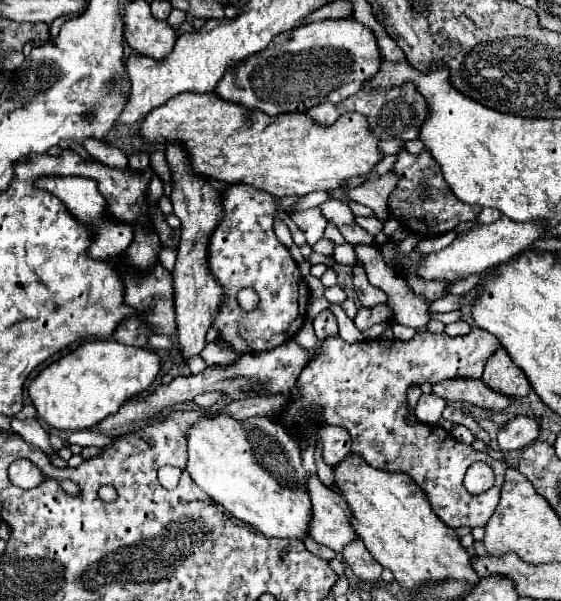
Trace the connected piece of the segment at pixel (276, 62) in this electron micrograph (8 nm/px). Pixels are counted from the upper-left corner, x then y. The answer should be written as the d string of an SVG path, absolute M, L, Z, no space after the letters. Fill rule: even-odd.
M354 16L340 20L318 20L276 36L276 40L272 40L272 44L268 44L266 50L248 56L242 64L236 66L238 82L230 82L230 72L228 72L224 76L228 82L224 82L222 78L214 92L224 100L242 104L246 108L260 108L270 116L276 116L280 112L306 112L308 108L314 108L320 102L336 104L356 94L366 82L370 82L376 76L376 72L380 70L380 62L382 62L382 52L378 46L378 38L368 26L356 22Z

